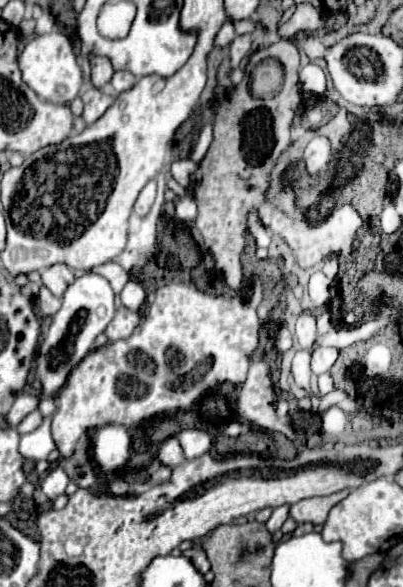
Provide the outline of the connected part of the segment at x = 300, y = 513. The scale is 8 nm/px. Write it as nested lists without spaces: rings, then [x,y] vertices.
[[[344,489],[340,493],[334,495],[326,495],[326,497],[310,497],[304,501],[298,501],[290,507],[290,517],[296,523],[312,523],[312,525],[324,525],[330,509],[334,505],[338,505],[338,501],[342,501],[350,491]]]

